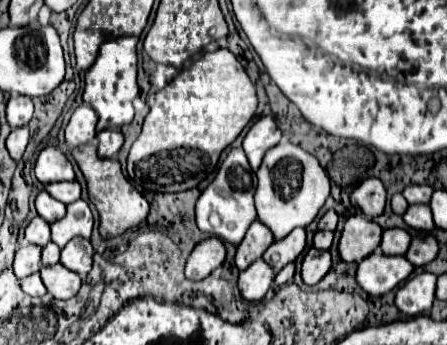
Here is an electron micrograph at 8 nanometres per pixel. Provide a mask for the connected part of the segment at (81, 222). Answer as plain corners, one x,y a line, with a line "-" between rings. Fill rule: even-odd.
77,199
67,205
67,213
63,219
51,225
51,239
59,247
65,247
67,241
71,241
77,235
91,237
91,229
93,229
91,209
83,199

